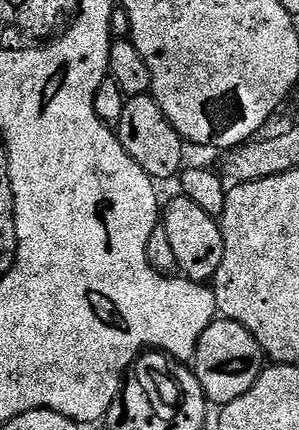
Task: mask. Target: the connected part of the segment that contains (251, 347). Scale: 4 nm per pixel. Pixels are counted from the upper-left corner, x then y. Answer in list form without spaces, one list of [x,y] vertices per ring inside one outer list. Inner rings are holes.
[[[213,320],[202,332],[196,345],[194,373],[204,390],[209,403],[223,408],[230,405],[238,396],[246,396],[266,368],[266,351],[254,340],[252,333],[242,324],[227,320]]]

